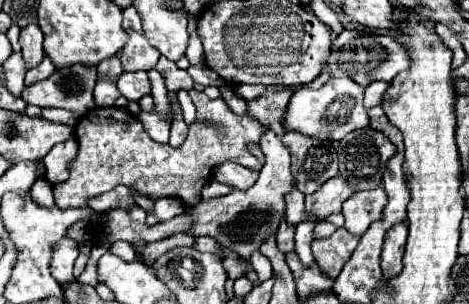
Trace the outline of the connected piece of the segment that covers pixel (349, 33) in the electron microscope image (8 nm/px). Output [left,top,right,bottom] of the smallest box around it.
[328,30,412,86]

